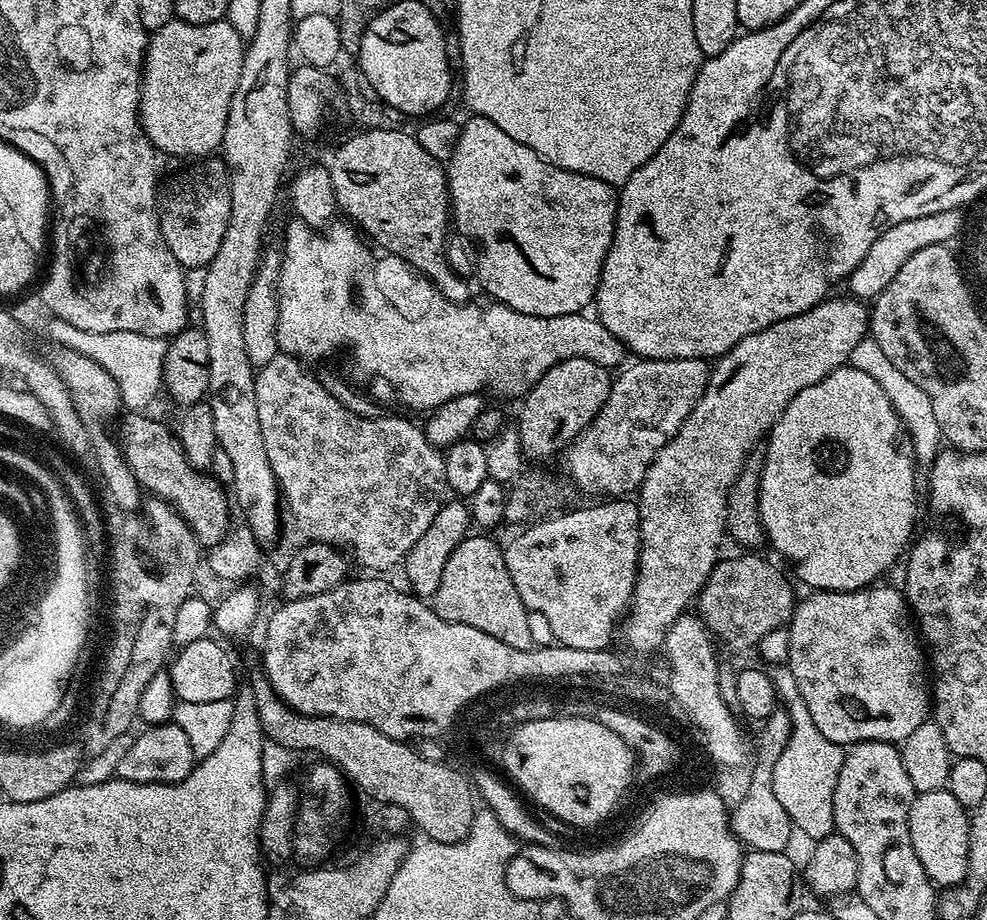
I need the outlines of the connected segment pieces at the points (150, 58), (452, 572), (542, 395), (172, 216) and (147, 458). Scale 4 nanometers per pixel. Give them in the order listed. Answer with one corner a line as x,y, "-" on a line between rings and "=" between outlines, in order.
173,19
166,22
156,32
151,33
148,37
148,47
144,50
144,75
140,77
140,125
146,134
146,138
155,146
157,153
168,156
200,156
196,158
208,158
213,155
212,152
221,147
224,143
226,134
226,118
230,114
230,102
234,98
234,90
238,90
238,78
242,74
244,65
244,50
246,47
245,37
234,30
234,26
229,20
215,20
209,24
191,24
185,20
=
469,534
450,554
446,561
446,570
442,570
442,582
438,582
436,595
431,597
431,607
446,622
458,622
462,626
474,626
474,630
482,630
482,634
490,634
498,638
498,642
506,642
506,646
527,650
533,647
532,624
530,613
525,608
522,598
518,598
518,590
514,590
514,578
510,578
510,570
506,570
503,547
495,544
488,534
=
570,358
558,362
546,374
542,374
540,381
532,387
523,397
524,405
520,408
520,421
514,424
516,432
520,435
520,445
524,451
525,461
548,460
551,456
559,457
572,441
580,437
580,432
602,410
606,398
610,394
613,377
609,369
598,366
598,362
590,362
586,358
=
210,158
205,162
197,163
182,176
174,179
170,186
163,189
158,207
160,210
160,229
162,236
169,247
171,254
177,258
180,265
186,270
192,268
205,269
213,260
221,245
222,238
225,237
227,223
230,218
232,203
230,202
229,182
227,165
221,159
=
129,411
120,424
118,445
130,471
145,493
169,502
176,509
201,545
219,543
230,529
230,496
225,485
223,488
207,471
190,466
175,431
146,415
143,411

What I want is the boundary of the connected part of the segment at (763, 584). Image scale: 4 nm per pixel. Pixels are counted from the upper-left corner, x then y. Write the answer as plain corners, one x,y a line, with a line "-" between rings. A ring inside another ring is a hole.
752,552
740,555
718,560
696,599
696,612
705,627
736,652
766,639
780,627
781,631
791,621
798,603
798,596
792,593
793,581
788,581
770,561

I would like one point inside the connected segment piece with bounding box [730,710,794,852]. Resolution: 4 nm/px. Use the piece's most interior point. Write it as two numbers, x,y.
759,820

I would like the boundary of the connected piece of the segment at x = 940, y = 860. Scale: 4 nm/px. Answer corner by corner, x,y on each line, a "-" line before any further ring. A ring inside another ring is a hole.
946,790
922,792
910,806
908,825
910,842
914,842
914,852
922,862
922,868
941,889
962,884
968,874
968,847
970,846
969,813

